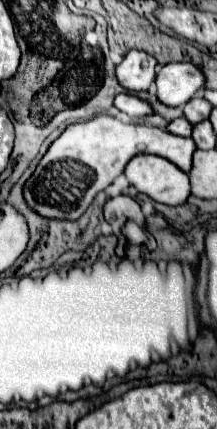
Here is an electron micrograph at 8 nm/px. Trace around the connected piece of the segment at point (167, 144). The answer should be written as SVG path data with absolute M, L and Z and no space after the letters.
M99 115L89 121L69 125L63 135L49 147L33 177L25 183L27 203L43 217L51 219L79 219L93 197L109 187L125 169L125 165L139 153L151 153L169 159L181 171L189 173L195 143L191 137L179 137L151 125L123 123L109 115Z

